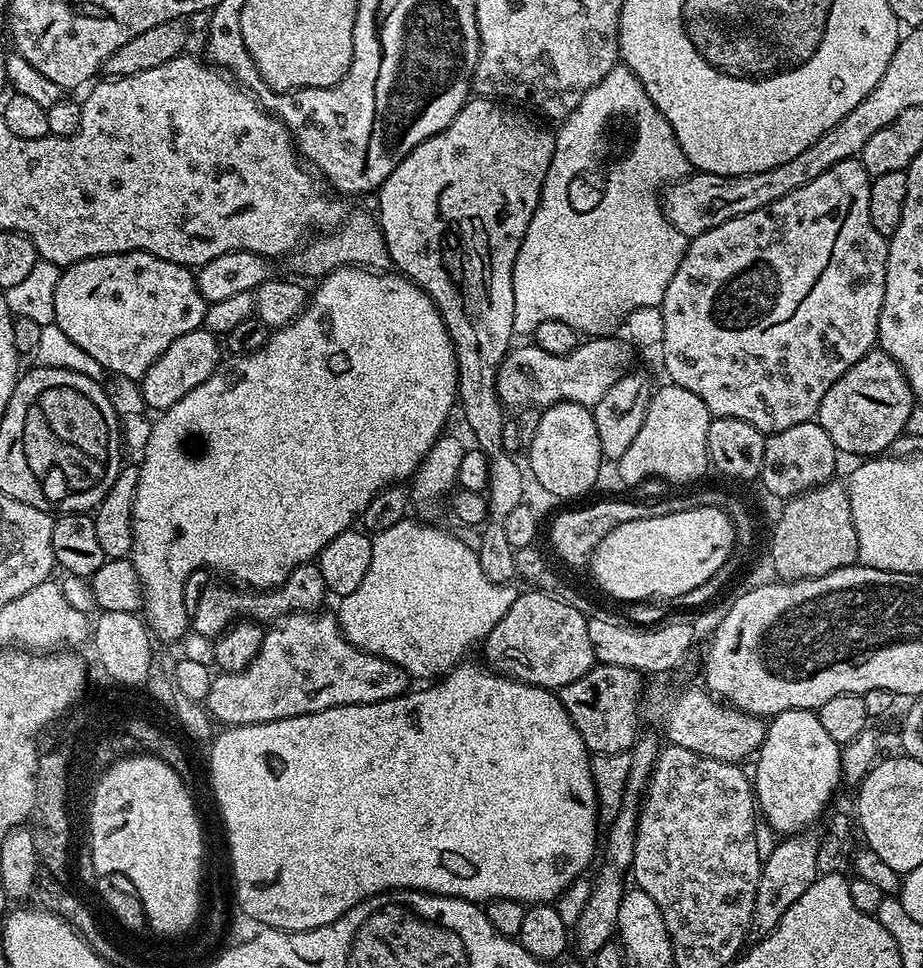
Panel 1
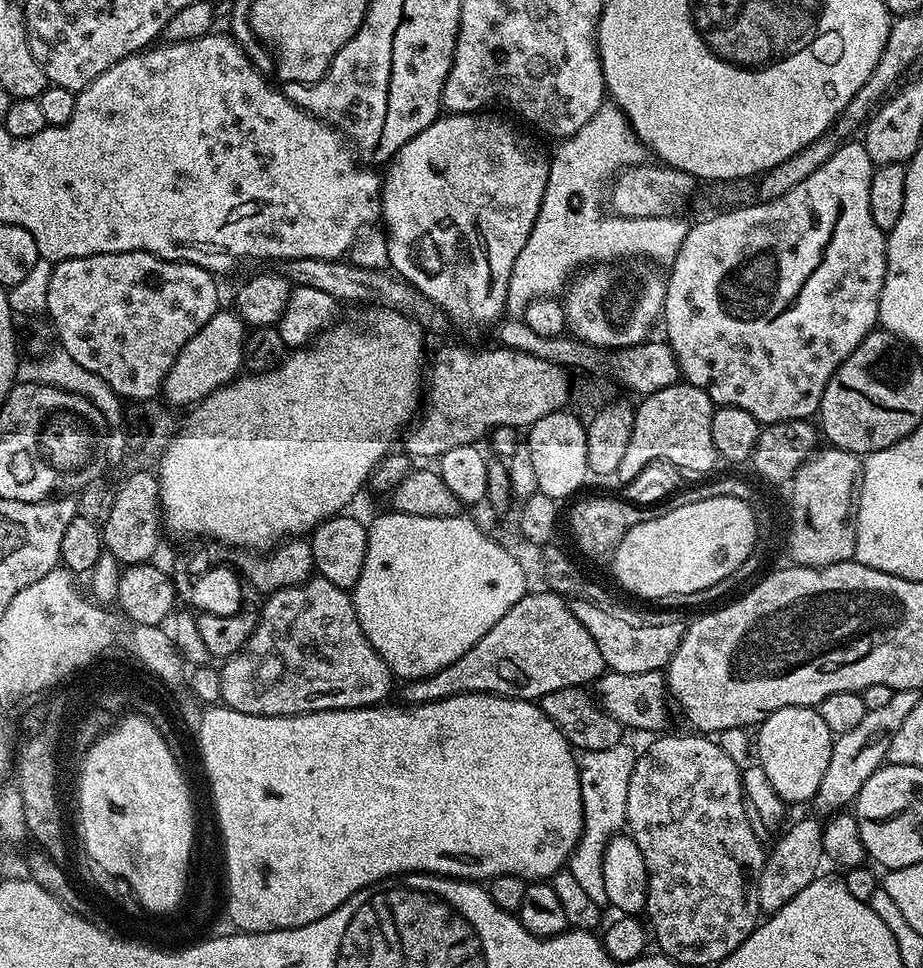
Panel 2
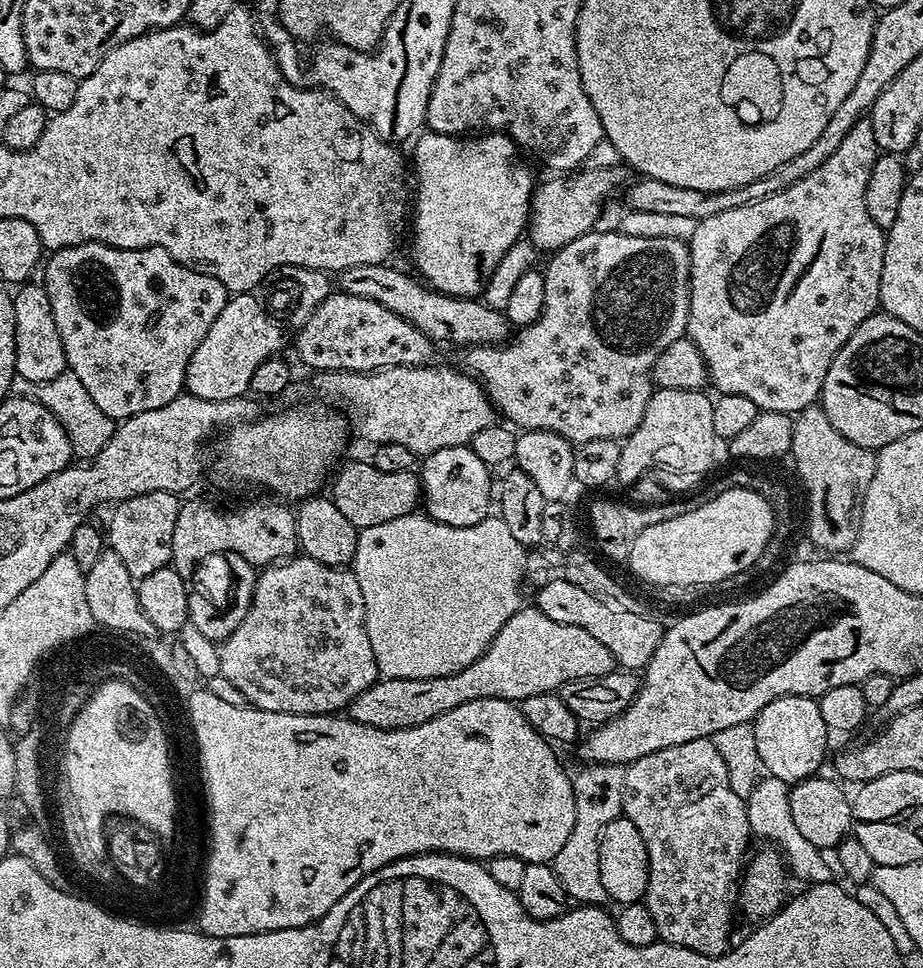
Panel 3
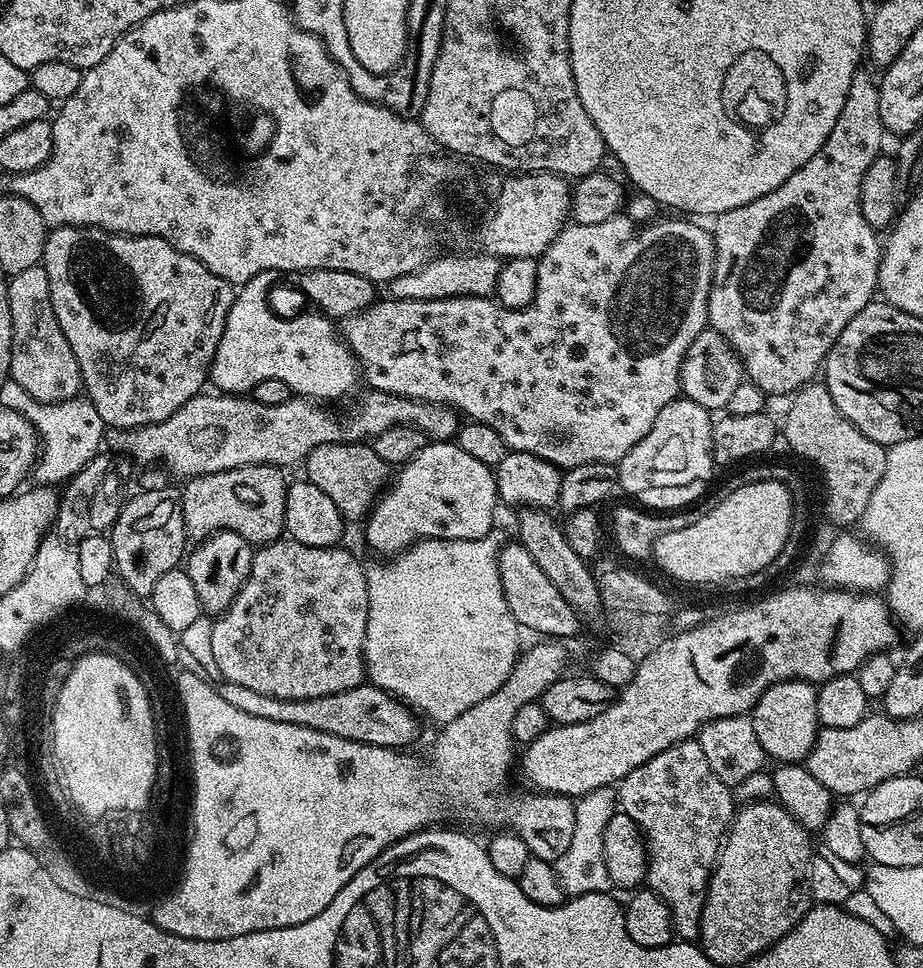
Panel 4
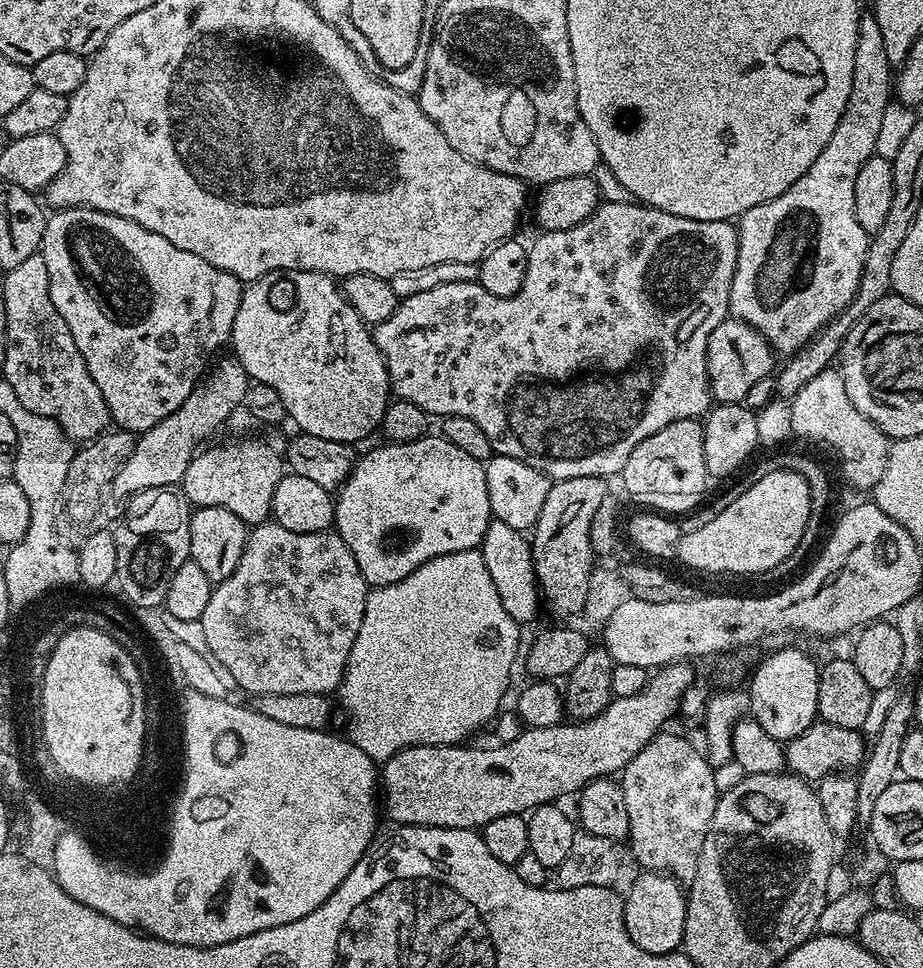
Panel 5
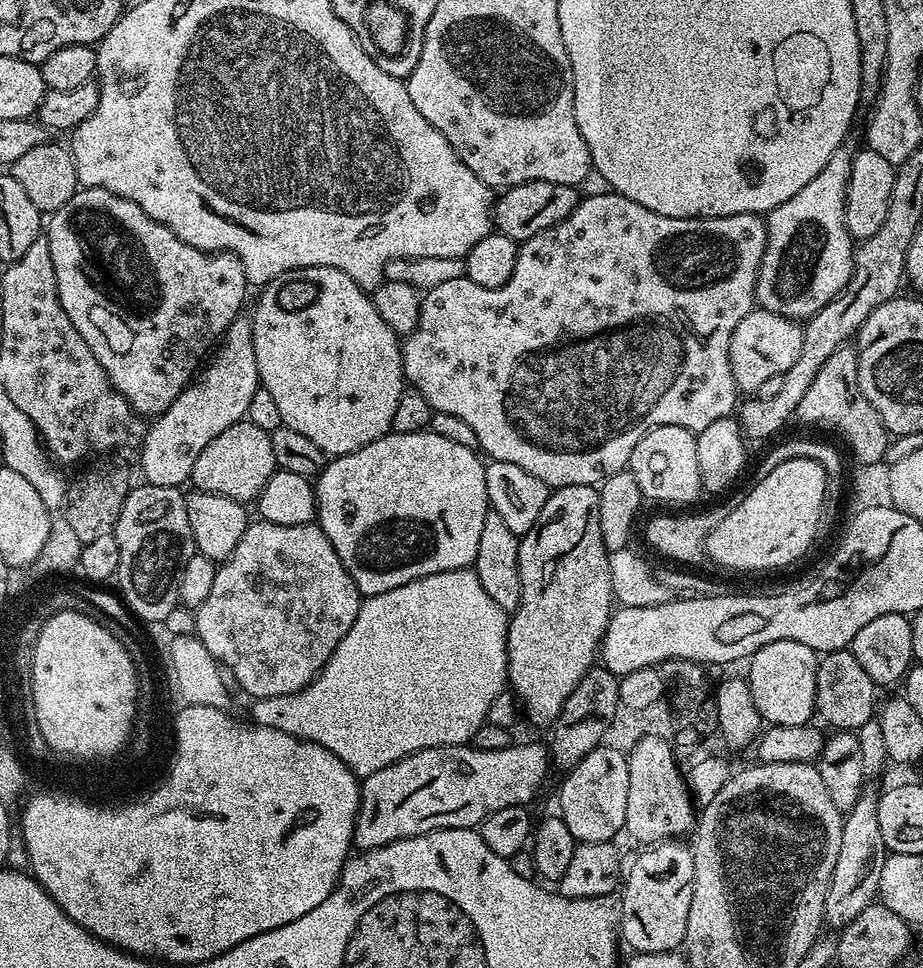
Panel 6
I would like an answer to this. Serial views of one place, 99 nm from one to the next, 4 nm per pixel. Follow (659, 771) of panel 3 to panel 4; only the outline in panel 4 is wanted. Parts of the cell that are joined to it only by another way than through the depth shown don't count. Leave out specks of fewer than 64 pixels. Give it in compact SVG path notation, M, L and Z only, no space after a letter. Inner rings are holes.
M693 738L662 750L662 754L654 754L654 758L630 770L618 785L618 804L644 833L648 850L647 887L666 902L673 933L679 939L695 941L700 934L708 880L732 824L733 789L710 770L702 746Z

